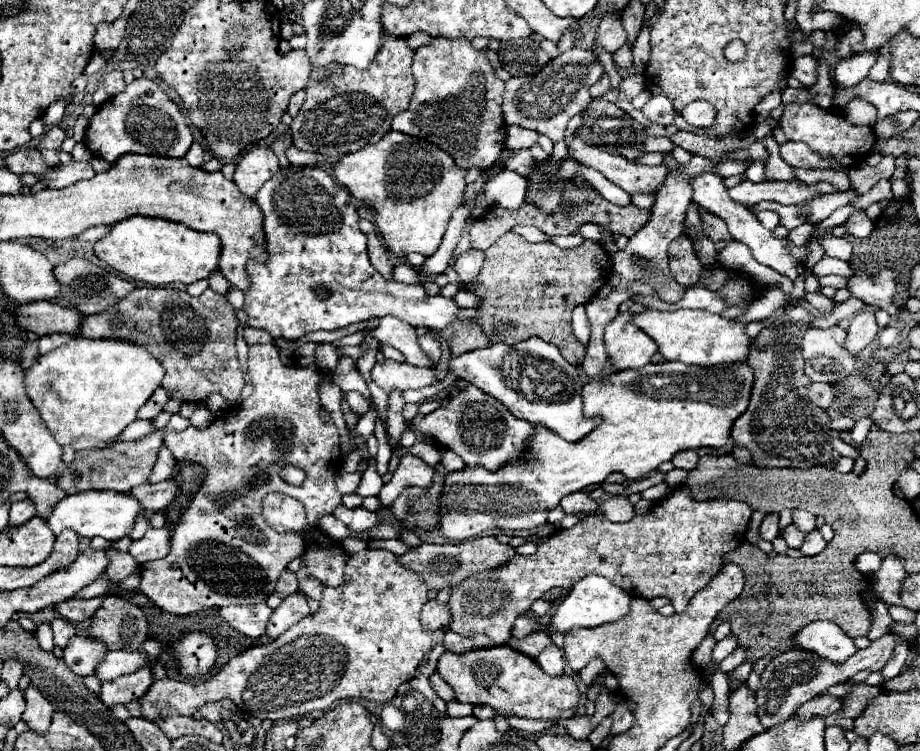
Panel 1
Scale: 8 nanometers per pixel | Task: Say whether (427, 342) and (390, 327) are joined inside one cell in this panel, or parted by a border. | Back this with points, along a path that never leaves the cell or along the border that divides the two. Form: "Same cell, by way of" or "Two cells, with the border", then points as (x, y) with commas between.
Two cells, with the border (417, 337), (418, 344), (420, 345), (420, 348), (424, 350), (425, 355), (427, 355), (429, 359), (432, 359), (435, 363), (437, 363)

